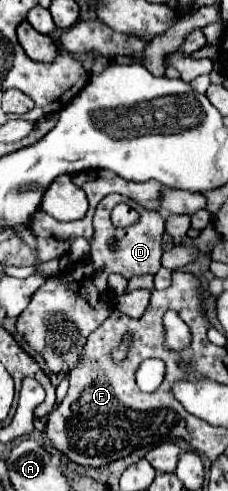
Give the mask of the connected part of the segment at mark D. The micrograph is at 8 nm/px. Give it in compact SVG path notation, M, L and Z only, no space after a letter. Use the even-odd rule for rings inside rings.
M109 194L99 202L93 226L95 236L91 242L91 258L75 264L65 274L65 282L63 274L59 278L49 278L17 318L19 334L23 334L23 338L45 358L49 370L57 374L67 374L73 364L77 364L85 338L109 316L111 306L105 302L107 276L119 272L125 278L133 278L139 274L155 274L161 268L161 234L165 232L165 222L159 212L149 212L121 194ZM121 202L139 212L139 220L127 228L115 228L109 218L111 210ZM109 238L117 238L117 246L109 246Z

